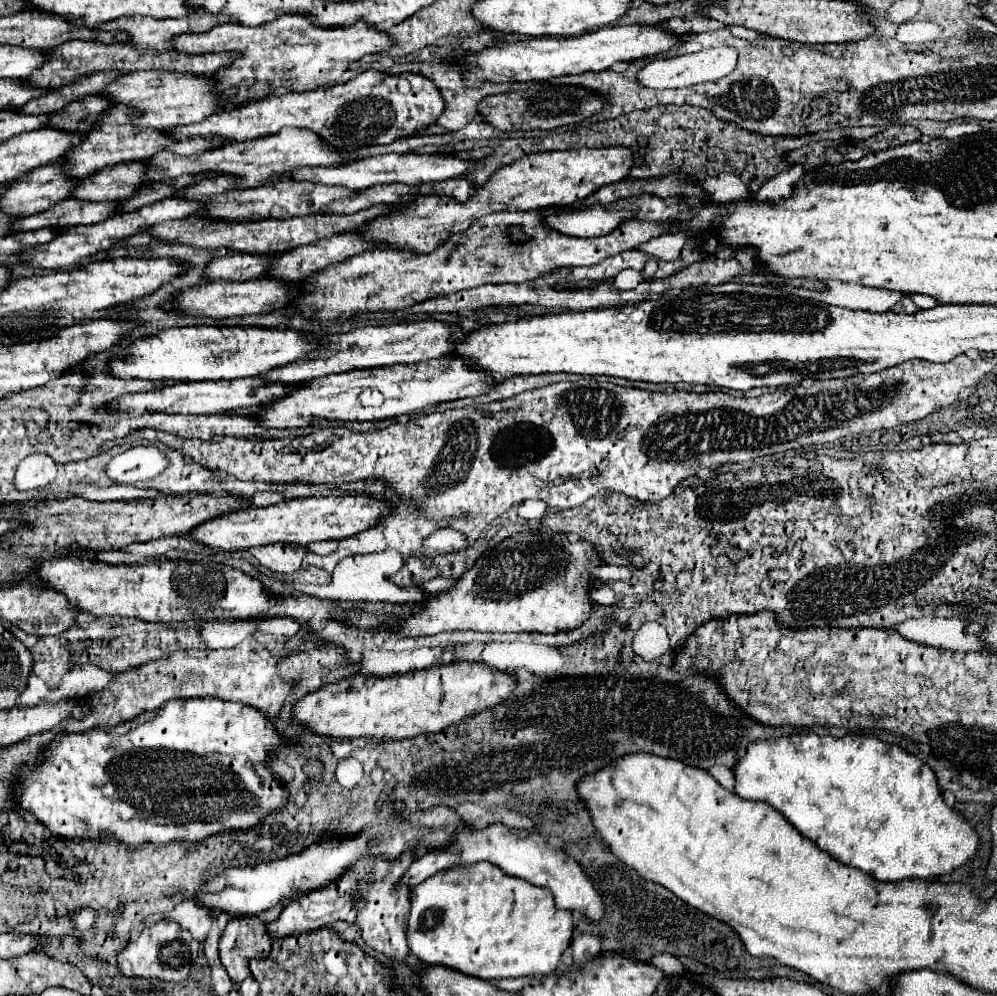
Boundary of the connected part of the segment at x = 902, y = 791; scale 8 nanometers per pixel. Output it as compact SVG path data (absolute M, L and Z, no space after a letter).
M793 734L787 738L777 738L777 740L759 740L755 744L751 744L751 748L747 748L747 754L739 760L739 764L733 766L737 784L735 784L735 794L747 800L757 800L757 802L765 802L769 806L773 806L777 812L781 812L805 838L809 838L811 842L817 844L819 850L827 852L829 856L833 856L835 860L859 868L865 874L873 876L875 880L881 882L897 882L903 878L921 878L921 880L935 880L943 874L953 872L955 868L961 868L963 864L967 864L979 848L979 834L975 830L975 826L955 808L947 806L943 800L943 794L939 790L937 784L937 776L935 772L921 762L919 758L911 756L909 752L905 752L903 748L895 746L895 744L885 744L881 742L877 736L871 734L845 734L845 736L829 736L829 734Z

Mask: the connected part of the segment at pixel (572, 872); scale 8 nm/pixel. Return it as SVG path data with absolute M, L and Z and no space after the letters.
M489 824L483 830L463 832L463 836L457 840L455 846L445 848L443 852L425 854L423 858L415 860L397 884L415 888L417 884L425 882L429 876L437 874L439 870L447 870L447 868L453 868L459 864L475 864L481 860L499 866L509 876L523 878L523 880L527 880L535 886L541 886L541 888L549 888L555 898L557 908L571 910L571 912L581 910L581 914L593 922L601 922L605 916L603 898L595 890L591 878L587 876L587 872L581 868L579 862L575 862L571 856L567 856L561 848L551 846L549 840L543 838L541 834L537 834L533 830L525 830L525 828L509 828L505 824Z

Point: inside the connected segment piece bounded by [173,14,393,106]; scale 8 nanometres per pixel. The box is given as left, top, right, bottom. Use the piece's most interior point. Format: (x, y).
(293, 52)

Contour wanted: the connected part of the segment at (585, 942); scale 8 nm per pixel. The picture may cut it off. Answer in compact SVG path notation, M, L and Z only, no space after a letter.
M579 934L571 940L569 950L571 950L573 964L585 964L587 960L591 960L593 956L599 954L601 940L597 936L591 936L591 934Z

